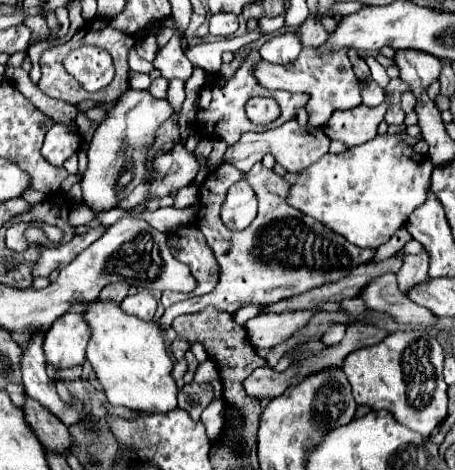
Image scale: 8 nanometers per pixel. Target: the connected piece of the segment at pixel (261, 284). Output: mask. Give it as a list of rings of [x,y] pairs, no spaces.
[[[223,163],[219,169],[213,169],[201,183],[197,227],[203,231],[209,247],[213,249],[221,265],[219,283],[211,293],[203,297],[191,297],[167,307],[163,317],[159,319],[159,327],[163,331],[171,325],[175,317],[185,313],[197,313],[207,305],[213,305],[227,313],[235,313],[239,307],[249,303],[269,305],[281,299],[289,299],[315,287],[335,283],[349,275],[357,265],[373,259],[375,249],[355,247],[341,235],[335,235],[327,227],[315,223],[315,219],[299,215],[299,211],[287,207],[285,197],[289,183],[275,175],[273,169],[265,169],[261,163],[255,163],[249,171],[249,185],[253,187],[259,201],[257,217],[245,231],[229,231],[219,217],[219,209],[225,201],[229,187],[245,175],[247,173],[241,173],[233,165]]]

